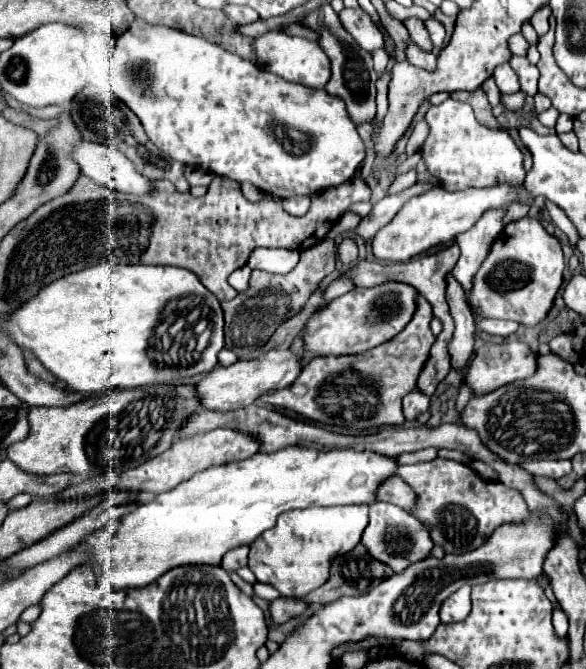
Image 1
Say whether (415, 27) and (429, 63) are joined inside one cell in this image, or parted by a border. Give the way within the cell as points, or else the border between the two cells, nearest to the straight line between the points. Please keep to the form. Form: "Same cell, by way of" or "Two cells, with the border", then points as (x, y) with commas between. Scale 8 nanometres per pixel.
Two cells, with the border (409, 38), (412, 38), (422, 49), (433, 51)

